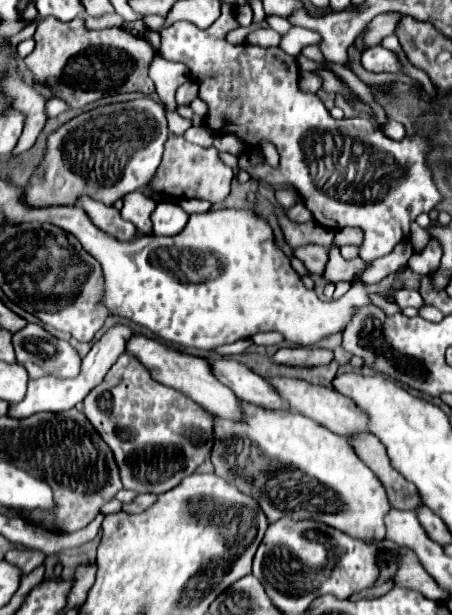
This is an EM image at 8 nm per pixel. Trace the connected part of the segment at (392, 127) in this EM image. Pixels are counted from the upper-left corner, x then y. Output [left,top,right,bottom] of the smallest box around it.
[384,120,406,140]

